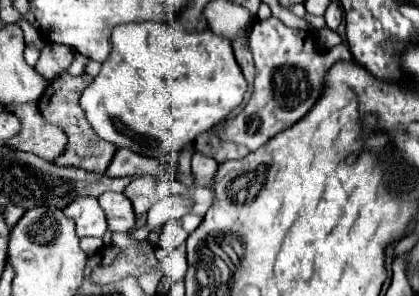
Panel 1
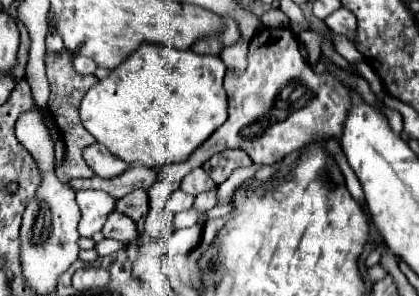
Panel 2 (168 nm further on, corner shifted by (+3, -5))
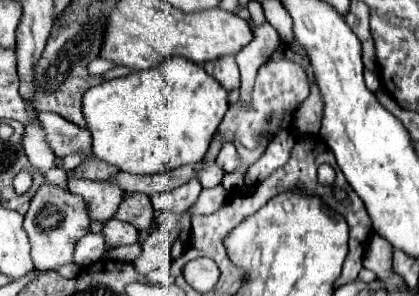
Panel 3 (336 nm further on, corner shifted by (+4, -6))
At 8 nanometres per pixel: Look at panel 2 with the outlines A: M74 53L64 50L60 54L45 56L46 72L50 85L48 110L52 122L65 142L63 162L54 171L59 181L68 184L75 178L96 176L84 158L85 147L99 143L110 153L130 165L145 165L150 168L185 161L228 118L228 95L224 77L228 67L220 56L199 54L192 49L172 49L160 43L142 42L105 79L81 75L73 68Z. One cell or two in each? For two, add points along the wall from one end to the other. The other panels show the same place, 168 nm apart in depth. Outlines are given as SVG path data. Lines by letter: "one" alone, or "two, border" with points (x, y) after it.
A: two, border (97, 79), (84, 93), (78, 107), (79, 120), (82, 126), (96, 142)

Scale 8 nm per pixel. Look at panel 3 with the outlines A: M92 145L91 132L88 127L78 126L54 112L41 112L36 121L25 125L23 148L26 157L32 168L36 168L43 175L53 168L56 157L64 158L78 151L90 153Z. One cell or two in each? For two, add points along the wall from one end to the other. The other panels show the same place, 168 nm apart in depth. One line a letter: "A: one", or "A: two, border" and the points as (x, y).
A: two, border (38, 118), (44, 130), (45, 142), (49, 149), (57, 156)

